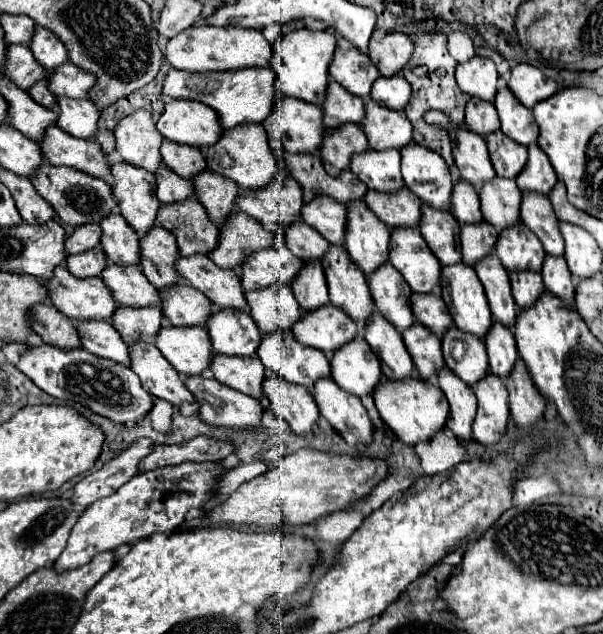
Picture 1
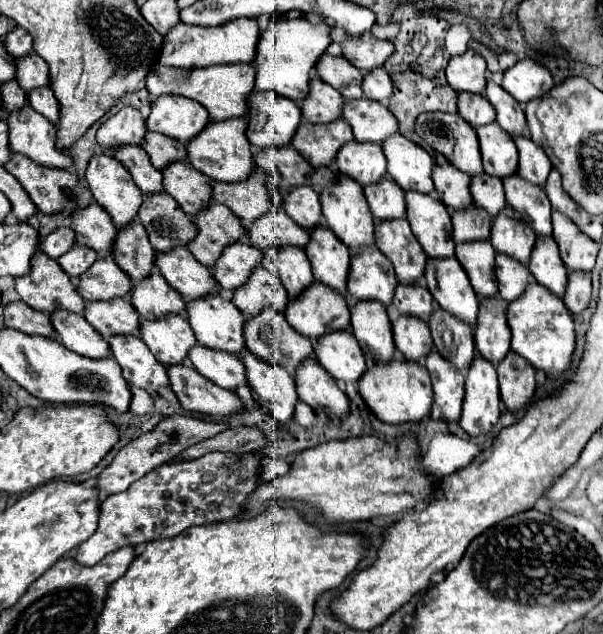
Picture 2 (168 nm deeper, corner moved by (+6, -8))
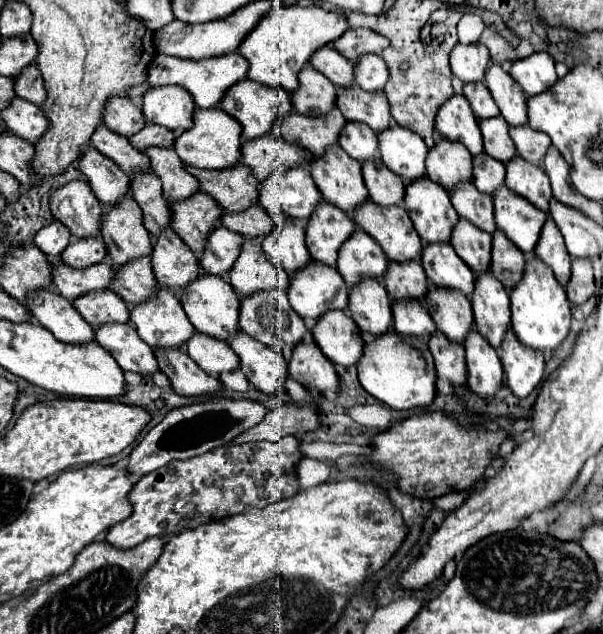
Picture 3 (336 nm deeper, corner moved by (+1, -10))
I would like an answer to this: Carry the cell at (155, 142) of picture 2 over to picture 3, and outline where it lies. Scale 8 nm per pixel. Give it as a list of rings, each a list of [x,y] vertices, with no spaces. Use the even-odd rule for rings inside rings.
[[[147,122],[143,130],[139,130],[137,134],[129,136],[129,142],[137,148],[137,150],[147,150],[149,146],[161,146],[161,148],[173,148],[175,142],[175,132],[167,130],[165,126]]]

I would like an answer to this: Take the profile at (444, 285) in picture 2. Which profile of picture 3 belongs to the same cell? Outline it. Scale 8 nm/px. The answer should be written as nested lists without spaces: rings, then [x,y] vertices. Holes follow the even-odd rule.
[[[449,242],[427,244],[421,252],[421,264],[431,284],[457,288],[467,296],[473,292],[475,276],[469,266],[455,254]]]

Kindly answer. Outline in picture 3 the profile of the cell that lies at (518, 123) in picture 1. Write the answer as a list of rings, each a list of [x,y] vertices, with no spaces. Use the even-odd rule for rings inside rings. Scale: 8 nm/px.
[[[491,64],[485,72],[485,84],[493,94],[495,104],[501,110],[501,116],[511,126],[527,124],[527,104],[521,86],[497,64]]]

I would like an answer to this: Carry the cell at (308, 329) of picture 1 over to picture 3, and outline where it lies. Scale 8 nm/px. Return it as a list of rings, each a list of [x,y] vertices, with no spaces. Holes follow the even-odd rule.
[[[311,260],[289,276],[289,302],[299,316],[317,320],[327,310],[345,310],[349,288],[333,266]]]

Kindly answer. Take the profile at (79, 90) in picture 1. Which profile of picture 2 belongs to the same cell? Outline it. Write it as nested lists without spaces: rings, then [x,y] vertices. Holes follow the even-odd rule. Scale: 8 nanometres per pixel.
[[[36,54],[34,56],[24,56],[24,60],[16,60],[16,82],[26,92],[50,86],[48,64]]]

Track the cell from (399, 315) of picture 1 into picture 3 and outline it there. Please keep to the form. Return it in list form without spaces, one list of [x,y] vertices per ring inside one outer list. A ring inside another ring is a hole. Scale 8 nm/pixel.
[[[355,230],[345,244],[339,250],[337,258],[337,270],[347,282],[349,288],[353,288],[353,282],[359,282],[361,278],[381,278],[389,260],[385,258],[385,252],[369,234],[363,230]]]

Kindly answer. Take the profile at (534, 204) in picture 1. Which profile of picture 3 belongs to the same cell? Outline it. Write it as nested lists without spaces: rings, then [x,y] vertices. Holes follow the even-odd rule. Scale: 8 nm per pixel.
[[[521,156],[511,158],[505,166],[507,166],[505,186],[527,198],[543,212],[547,212],[551,190],[549,190],[549,176],[545,174],[545,170],[533,162],[523,160]]]

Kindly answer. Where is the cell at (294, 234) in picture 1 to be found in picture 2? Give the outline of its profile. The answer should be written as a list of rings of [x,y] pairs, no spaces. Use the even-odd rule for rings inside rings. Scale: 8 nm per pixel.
[[[272,210],[248,228],[248,240],[260,250],[298,246],[306,248],[310,234],[304,232],[284,210]]]

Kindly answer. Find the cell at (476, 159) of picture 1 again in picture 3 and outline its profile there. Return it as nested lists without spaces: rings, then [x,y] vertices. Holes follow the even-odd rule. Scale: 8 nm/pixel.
[[[453,94],[447,102],[443,102],[443,106],[437,110],[435,128],[441,136],[465,144],[473,156],[483,152],[477,118],[463,94]]]

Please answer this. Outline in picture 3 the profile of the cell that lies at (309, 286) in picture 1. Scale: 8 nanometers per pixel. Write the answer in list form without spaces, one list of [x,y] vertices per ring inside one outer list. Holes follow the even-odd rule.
[[[287,220],[283,226],[277,226],[267,234],[261,246],[273,266],[285,270],[285,274],[293,274],[311,260],[305,246],[305,230],[293,224],[293,220]]]

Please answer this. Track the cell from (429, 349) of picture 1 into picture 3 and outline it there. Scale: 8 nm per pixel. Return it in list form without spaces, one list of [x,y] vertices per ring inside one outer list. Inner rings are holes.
[[[409,298],[407,302],[393,302],[393,322],[397,332],[413,334],[421,342],[427,342],[437,328],[423,304],[413,298]]]

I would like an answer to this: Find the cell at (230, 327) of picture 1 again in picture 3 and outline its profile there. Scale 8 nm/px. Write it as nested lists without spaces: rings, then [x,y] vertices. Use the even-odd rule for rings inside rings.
[[[203,274],[203,276],[195,278],[193,282],[189,282],[185,286],[181,304],[183,304],[183,310],[189,318],[189,322],[195,326],[195,330],[209,334],[217,340],[233,338],[233,334],[239,328],[239,322],[237,322],[239,320],[239,296],[229,286],[229,282],[225,282],[225,278],[219,278],[213,274]]]

